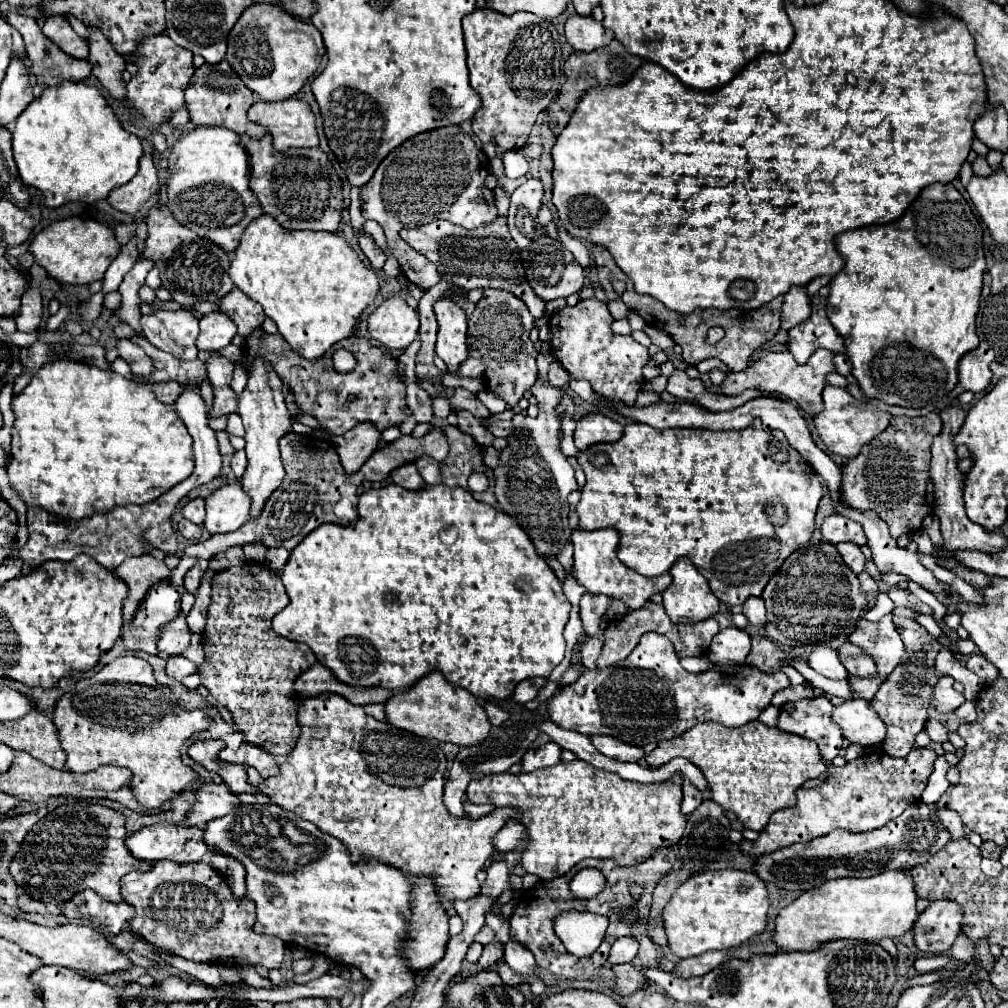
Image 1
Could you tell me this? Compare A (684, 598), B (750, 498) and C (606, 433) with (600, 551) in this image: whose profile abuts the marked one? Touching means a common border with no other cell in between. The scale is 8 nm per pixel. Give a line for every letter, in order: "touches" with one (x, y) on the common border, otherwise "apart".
A: touches (671, 581)
B: touches (617, 553)
C: apart

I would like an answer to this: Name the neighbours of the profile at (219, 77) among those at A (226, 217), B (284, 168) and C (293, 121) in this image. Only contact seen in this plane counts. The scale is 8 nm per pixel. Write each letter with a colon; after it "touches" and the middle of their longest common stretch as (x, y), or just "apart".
A: touches (220, 126)
B: touches (252, 136)
C: touches (253, 121)

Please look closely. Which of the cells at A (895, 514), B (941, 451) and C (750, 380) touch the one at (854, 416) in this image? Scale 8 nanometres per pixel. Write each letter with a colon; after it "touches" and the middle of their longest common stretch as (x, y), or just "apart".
A: touches (871, 439)
B: apart
C: touches (822, 401)

